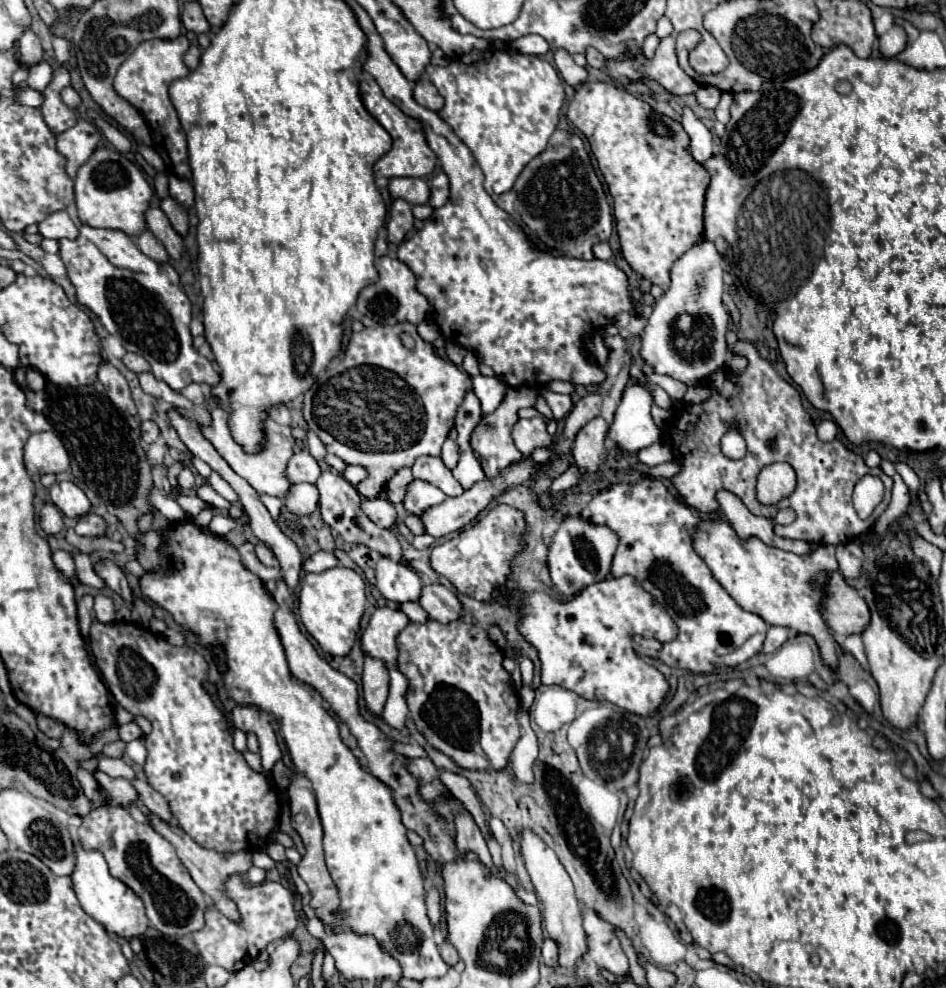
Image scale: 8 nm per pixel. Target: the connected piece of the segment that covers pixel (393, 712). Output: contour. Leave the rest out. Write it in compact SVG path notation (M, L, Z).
M391 668L389 670L389 698L387 698L387 704L385 704L385 710L383 710L383 720L395 728L395 730L401 730L405 726L405 720L407 720L407 704L405 704L405 690L407 690L407 680L405 676L397 670L397 668Z

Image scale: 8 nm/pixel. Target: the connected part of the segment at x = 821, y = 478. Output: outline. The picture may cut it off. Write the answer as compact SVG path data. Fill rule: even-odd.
M739 340L737 344L729 346L729 350L749 360L745 374L735 376L727 368L721 368L719 372L715 372L715 376L709 376L705 384L711 388L711 398L701 404L687 406L685 412L677 420L671 420L665 428L665 434L673 446L675 460L683 464L683 470L671 480L681 498L689 506L705 514L713 514L719 510L715 492L725 488L737 494L747 504L747 508L759 516L775 518L777 510L793 508L797 514L795 522L791 522L789 526L775 524L775 534L783 538L799 538L805 542L837 546L847 540L855 540L859 534L871 532L879 516L889 506L893 480L883 474L881 468L867 468L863 458L843 446L841 440L821 442L807 410L801 404L799 392L789 382L785 382L767 360L757 354L753 344ZM733 428L737 428L747 442L747 454L741 460L723 456L719 446L723 434ZM769 438L775 438L775 448L767 446ZM773 462L789 462L795 468L797 488L779 504L763 506L755 502L757 468ZM867 474L881 478L881 482L885 484L885 496L875 512L867 520L861 520L853 508L851 494L855 484Z

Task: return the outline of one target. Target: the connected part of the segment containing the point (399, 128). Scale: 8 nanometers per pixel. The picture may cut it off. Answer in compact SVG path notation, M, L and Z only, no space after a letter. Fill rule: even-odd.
M363 72L363 76L361 76L361 96L363 96L363 104L369 110L369 114L373 118L377 118L379 124L393 138L393 148L387 154L383 154L373 166L375 177L395 178L395 176L409 176L409 178L423 178L423 176L429 176L435 170L437 156L429 148L429 144L425 140L425 132L423 132L421 122L411 118L411 116L407 116L401 108L397 108L391 100L387 100L383 96L379 84L375 82L375 78L369 72Z

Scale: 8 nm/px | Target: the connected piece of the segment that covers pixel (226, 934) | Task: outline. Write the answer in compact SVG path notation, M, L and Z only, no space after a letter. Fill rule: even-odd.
M233 874L225 880L225 896L237 904L241 920L229 920L223 912L209 904L205 910L205 926L197 932L191 932L191 938L207 964L217 964L227 972L237 972L245 964L253 962L261 948L265 948L269 942L289 936L297 926L293 894L279 882L265 880L261 884L251 884L243 876Z

